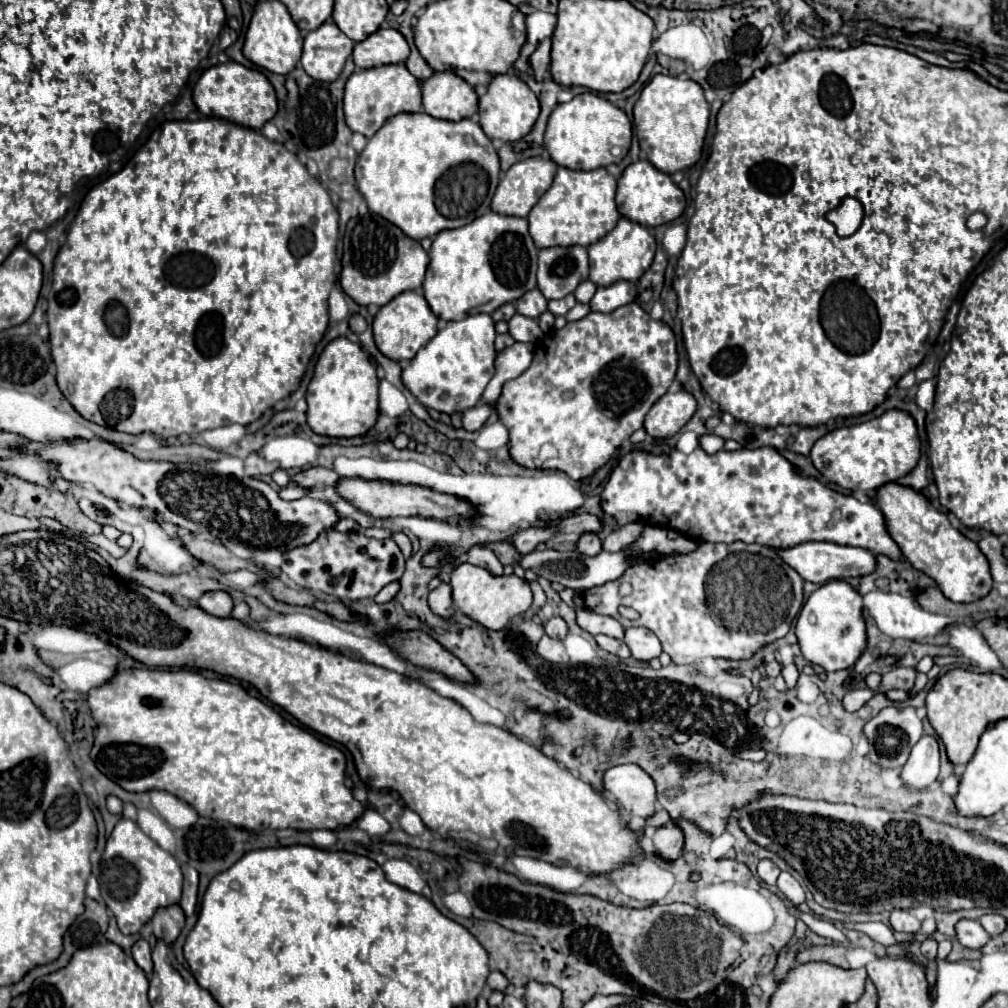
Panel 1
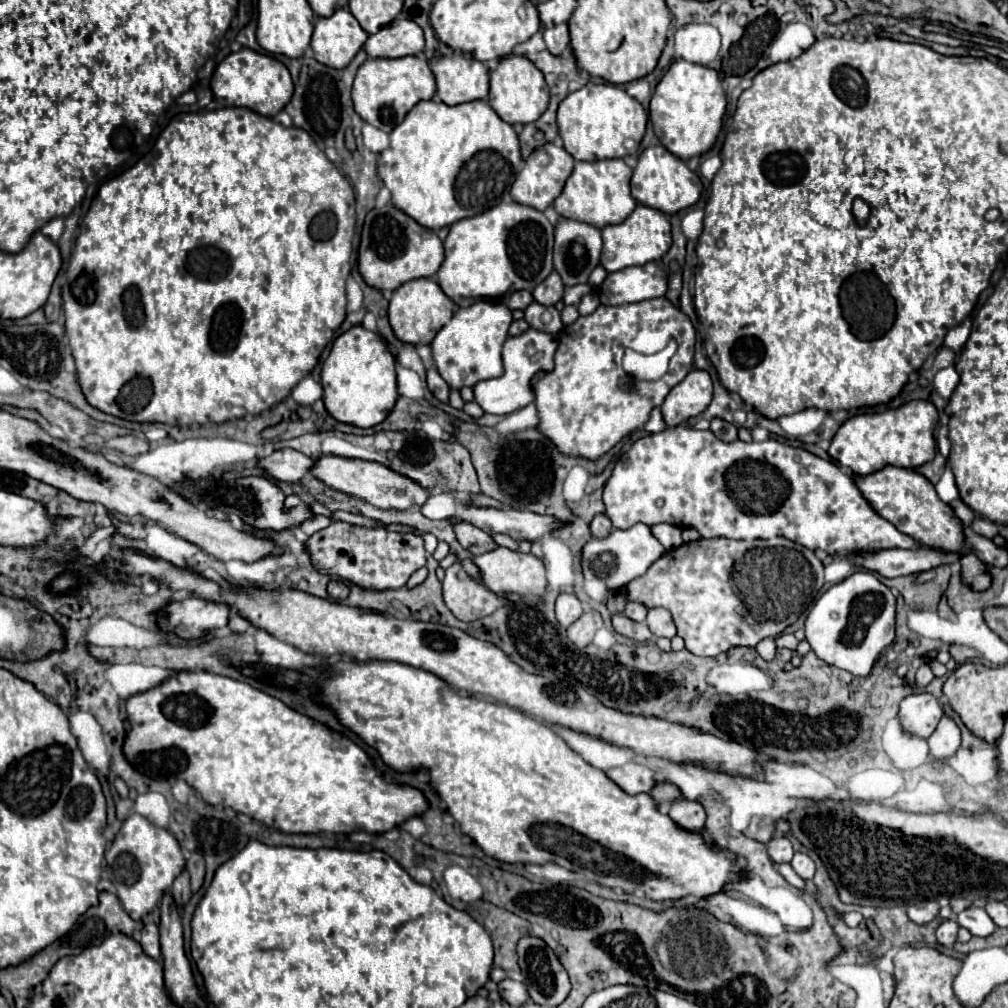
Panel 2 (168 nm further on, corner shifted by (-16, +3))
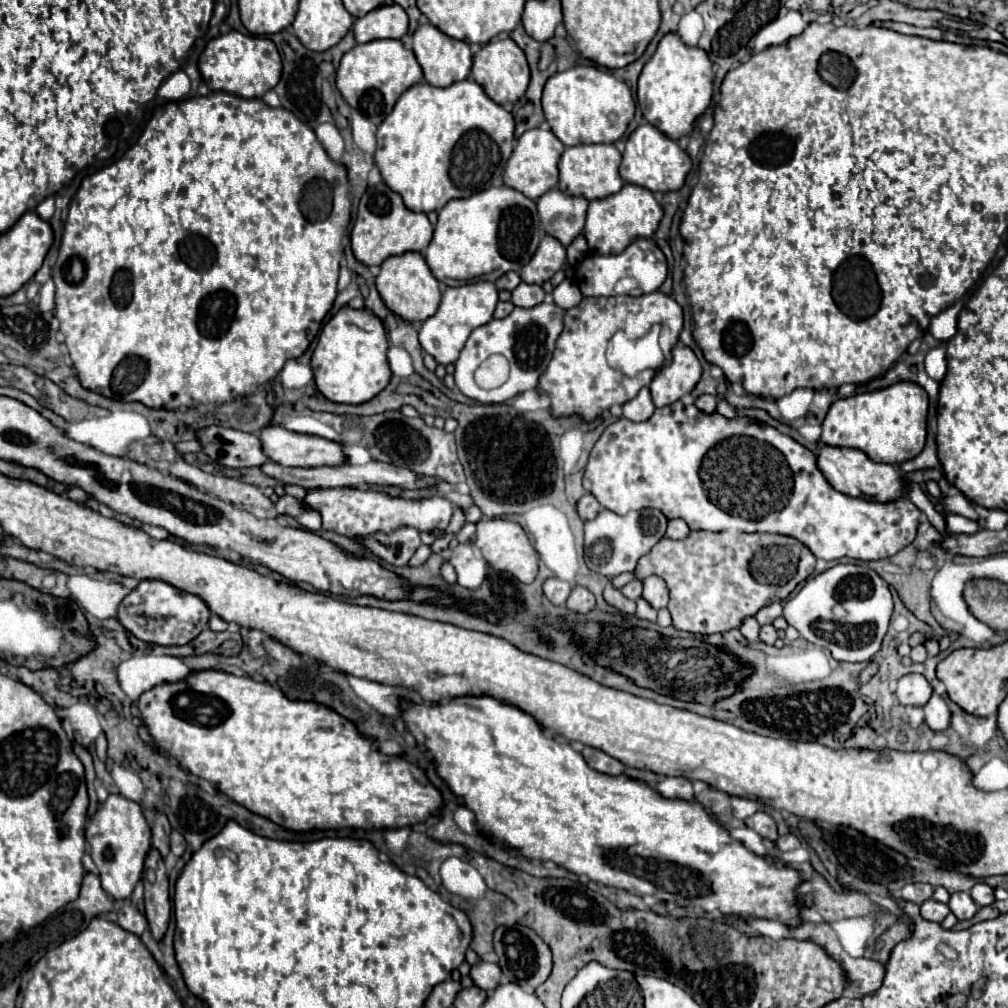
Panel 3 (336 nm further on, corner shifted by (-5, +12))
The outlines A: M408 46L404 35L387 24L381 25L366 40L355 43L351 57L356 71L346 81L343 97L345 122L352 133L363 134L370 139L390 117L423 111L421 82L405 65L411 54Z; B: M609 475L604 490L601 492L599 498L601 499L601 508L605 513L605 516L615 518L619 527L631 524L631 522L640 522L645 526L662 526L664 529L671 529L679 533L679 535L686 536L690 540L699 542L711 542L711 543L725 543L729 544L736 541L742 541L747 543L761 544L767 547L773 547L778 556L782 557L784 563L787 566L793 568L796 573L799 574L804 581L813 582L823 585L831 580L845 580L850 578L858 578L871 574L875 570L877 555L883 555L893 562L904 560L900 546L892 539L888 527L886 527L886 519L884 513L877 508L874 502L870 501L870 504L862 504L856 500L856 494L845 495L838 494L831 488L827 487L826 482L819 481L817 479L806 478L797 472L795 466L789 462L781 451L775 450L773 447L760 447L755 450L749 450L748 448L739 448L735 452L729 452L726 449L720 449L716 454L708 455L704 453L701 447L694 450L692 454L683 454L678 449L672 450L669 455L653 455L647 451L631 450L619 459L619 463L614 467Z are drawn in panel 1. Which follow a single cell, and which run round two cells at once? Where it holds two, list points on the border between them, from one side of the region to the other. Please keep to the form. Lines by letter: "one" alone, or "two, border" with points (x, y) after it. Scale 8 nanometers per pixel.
A: two, border (404, 63), (384, 64), (371, 68), (358, 68), (356, 70)
B: two, border (773, 547), (788, 547), (801, 541), (823, 540), (863, 547), (876, 555)

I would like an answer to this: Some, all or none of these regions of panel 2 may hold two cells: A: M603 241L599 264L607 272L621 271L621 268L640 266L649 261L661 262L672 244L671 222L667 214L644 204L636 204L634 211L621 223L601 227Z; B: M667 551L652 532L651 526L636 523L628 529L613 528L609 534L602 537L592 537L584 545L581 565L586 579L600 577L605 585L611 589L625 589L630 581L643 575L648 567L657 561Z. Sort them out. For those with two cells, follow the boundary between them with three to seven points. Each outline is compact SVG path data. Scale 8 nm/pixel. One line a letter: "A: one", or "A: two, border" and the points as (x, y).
A: one
B: one

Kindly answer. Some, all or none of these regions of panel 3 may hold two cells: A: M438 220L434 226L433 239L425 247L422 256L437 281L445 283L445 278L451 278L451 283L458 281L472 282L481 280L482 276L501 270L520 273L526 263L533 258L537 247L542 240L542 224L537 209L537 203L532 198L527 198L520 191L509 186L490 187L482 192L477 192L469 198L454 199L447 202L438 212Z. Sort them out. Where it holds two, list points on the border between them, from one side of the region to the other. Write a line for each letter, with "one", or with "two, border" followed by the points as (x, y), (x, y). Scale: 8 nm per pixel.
A: one

